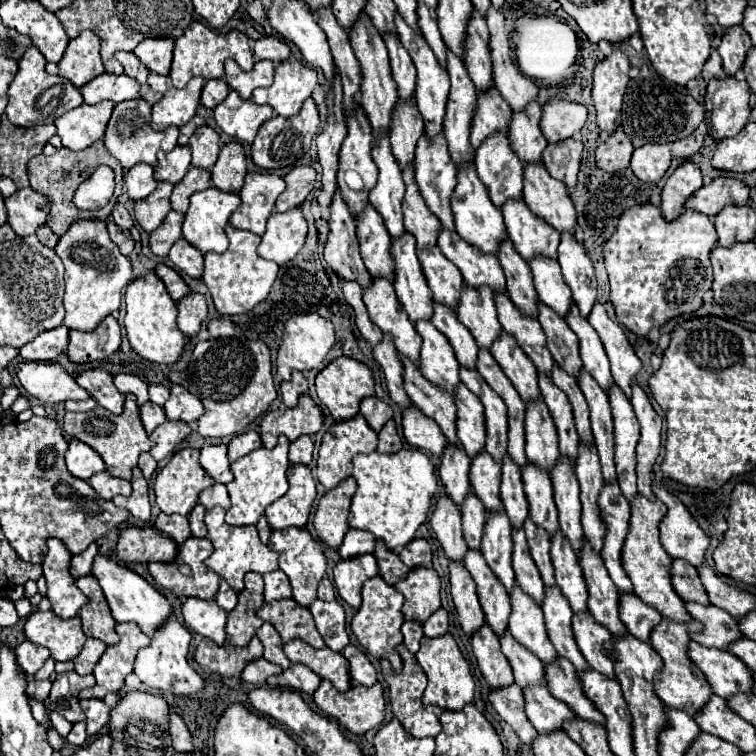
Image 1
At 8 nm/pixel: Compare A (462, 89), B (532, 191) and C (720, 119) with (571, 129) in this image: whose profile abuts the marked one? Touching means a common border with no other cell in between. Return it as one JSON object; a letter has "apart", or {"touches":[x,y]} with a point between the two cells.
{"A":"apart","B":"apart","C":"apart"}

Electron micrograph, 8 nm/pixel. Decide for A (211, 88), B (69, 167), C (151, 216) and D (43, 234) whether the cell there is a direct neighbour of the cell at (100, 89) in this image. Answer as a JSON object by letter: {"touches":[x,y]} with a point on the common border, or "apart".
{"A":"apart","B":"apart","C":"apart","D":"apart"}

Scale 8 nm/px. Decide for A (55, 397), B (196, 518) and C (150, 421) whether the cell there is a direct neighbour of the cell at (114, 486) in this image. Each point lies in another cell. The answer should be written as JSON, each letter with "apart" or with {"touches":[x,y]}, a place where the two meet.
{"A":"apart","B":"apart","C":"apart"}

